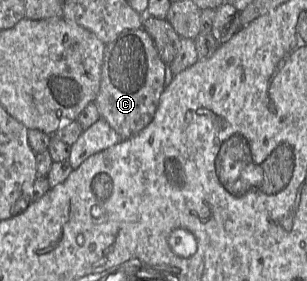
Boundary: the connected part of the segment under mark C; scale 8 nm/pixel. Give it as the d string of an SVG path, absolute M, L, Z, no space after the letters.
M143 28L123 31L106 44L95 103L100 116L122 140L137 135L151 123L165 87L165 63Z

